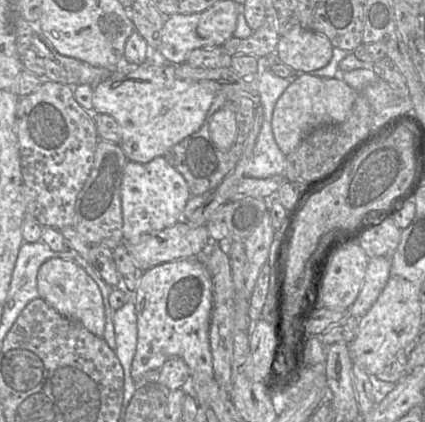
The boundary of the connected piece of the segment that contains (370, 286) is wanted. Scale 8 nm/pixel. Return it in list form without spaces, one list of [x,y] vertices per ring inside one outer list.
[[[391,256],[369,259],[363,286],[349,308],[349,314],[362,317],[372,307],[385,287],[391,267]]]

